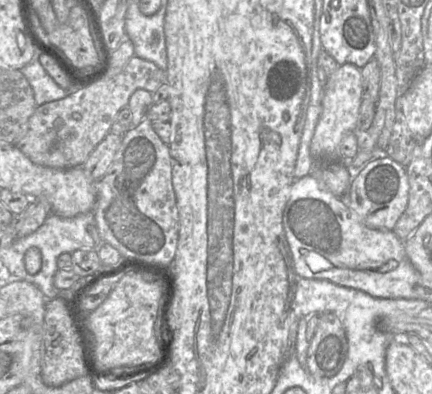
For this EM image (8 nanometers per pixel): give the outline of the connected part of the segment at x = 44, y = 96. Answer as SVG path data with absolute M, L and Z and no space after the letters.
M36 50L33 60L20 70L33 89L37 106L63 99L68 95L68 92L61 88L42 67L38 61L39 55Z

